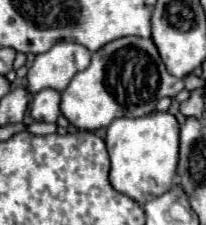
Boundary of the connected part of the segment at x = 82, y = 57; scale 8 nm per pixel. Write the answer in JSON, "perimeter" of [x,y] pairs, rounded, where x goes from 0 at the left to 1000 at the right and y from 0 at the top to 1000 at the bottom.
{"perimeter":[[[354,182],[267,191],[238,227],[180,244],[160,289],[131,316],[131,387],[141,387],[150,422],[170,422],[170,413],[189,413],[199,396],[228,396],[228,387],[306,404],[335,378],[335,360],[354,351],[354,333],[403,316],[432,289],[432,262],[442,262],[442,227],[403,200],[383,200],[383,191],[354,191]]]}

